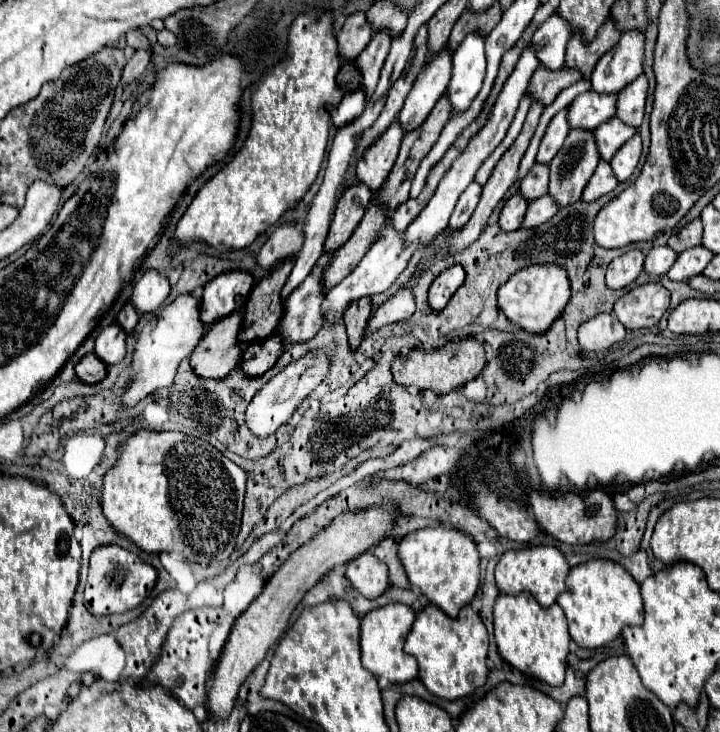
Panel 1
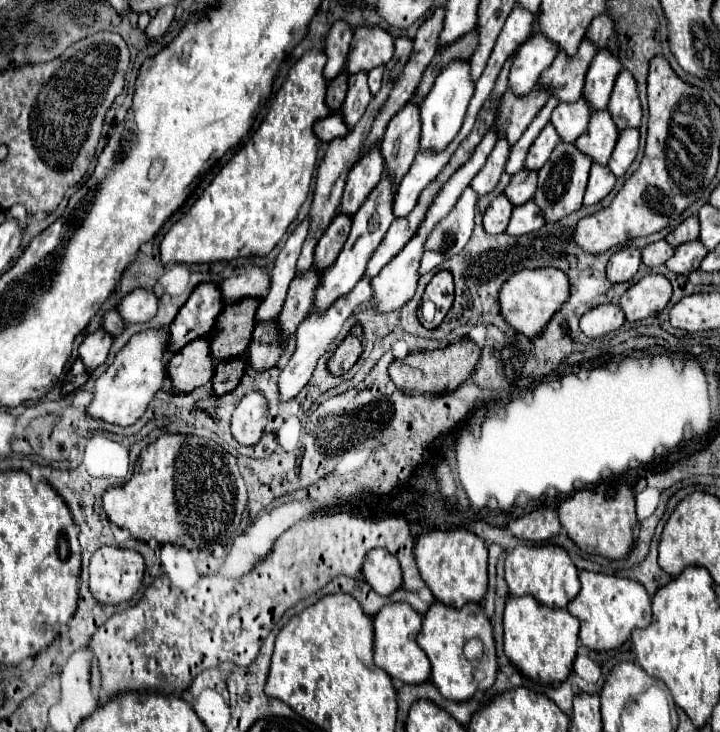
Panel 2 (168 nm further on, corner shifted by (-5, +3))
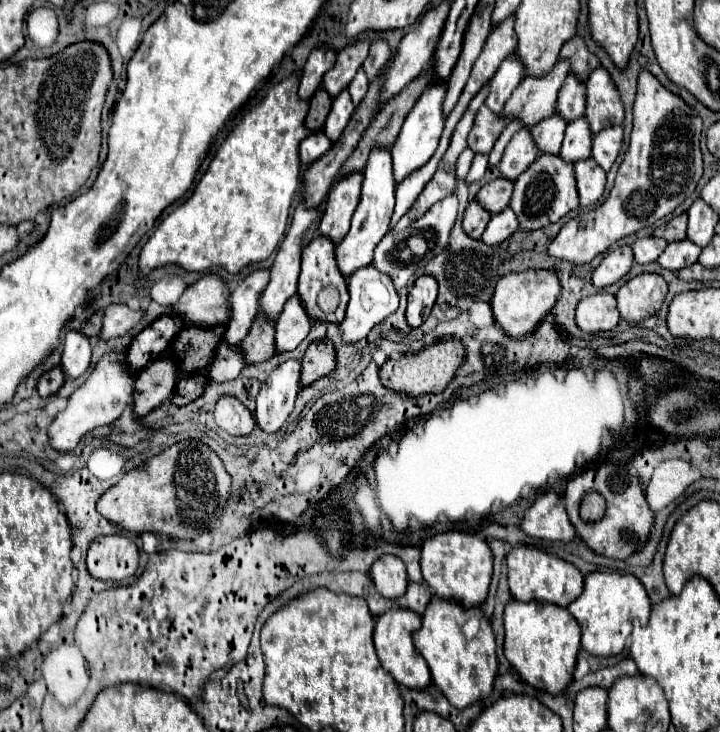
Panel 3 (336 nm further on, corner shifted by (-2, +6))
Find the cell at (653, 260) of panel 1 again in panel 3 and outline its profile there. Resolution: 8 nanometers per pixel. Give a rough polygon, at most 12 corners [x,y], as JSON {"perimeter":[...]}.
{"perimeter":[[639,238],[633,244],[637,264],[655,262],[667,248],[663,238]]}

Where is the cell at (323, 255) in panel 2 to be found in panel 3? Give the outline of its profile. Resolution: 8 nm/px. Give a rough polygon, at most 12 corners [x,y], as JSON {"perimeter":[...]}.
{"perimeter":[[325,236],[303,248],[299,296],[311,318],[341,322],[349,300]]}

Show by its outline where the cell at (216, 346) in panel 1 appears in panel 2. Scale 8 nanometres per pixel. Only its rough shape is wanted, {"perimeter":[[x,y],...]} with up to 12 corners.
{"perimeter":[[194,339],[166,367],[172,393],[214,375],[210,341]]}

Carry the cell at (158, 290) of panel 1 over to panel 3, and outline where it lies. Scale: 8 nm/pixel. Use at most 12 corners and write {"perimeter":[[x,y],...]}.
{"perimeter":[[111,304],[103,316],[103,340],[123,336],[143,310]]}

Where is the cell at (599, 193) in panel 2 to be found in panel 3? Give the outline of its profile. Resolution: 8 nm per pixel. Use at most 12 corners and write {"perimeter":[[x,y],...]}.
{"perimeter":[[593,158],[575,162],[581,206],[603,196],[607,174]]}

